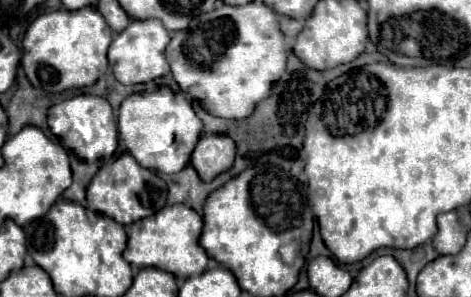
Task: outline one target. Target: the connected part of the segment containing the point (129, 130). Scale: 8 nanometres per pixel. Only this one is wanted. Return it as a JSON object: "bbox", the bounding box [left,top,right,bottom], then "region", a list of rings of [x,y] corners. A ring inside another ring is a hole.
{"bbox":[119,85,203,173],"region":[[[167,85],[151,93],[133,93],[119,107],[119,139],[137,163],[151,171],[179,173],[189,163],[201,131],[203,123],[195,115],[191,101]]]}

